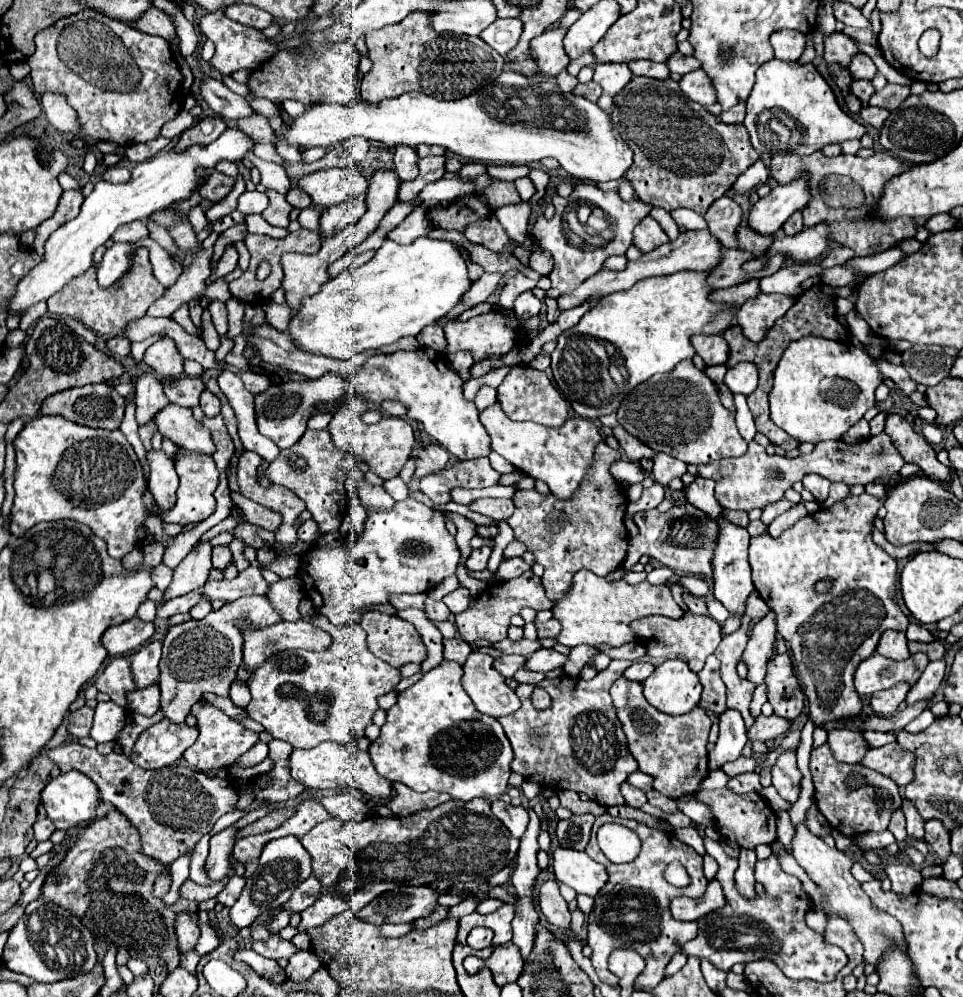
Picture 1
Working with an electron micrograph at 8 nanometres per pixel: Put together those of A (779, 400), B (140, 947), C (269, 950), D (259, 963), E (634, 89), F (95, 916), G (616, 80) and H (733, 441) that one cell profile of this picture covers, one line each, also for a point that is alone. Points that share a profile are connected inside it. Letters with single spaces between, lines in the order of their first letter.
A
B F
C
D
E
G
H

